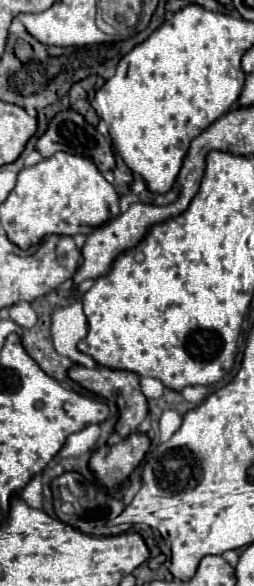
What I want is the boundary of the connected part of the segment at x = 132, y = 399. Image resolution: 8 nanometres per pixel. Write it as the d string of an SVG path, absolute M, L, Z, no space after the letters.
M74 366L74 368L68 372L68 376L70 376L74 382L82 384L86 390L90 390L90 392L94 392L94 394L98 394L98 396L102 396L102 398L112 400L112 402L118 404L120 416L118 416L118 424L114 426L114 430L116 430L122 438L134 434L136 428L138 428L138 424L146 418L146 414L148 414L148 402L146 402L146 396L142 394L142 390L140 390L140 386L138 386L138 382L140 382L138 374L134 374L134 372L114 372L112 368L104 368L104 366L100 366L100 368Z

